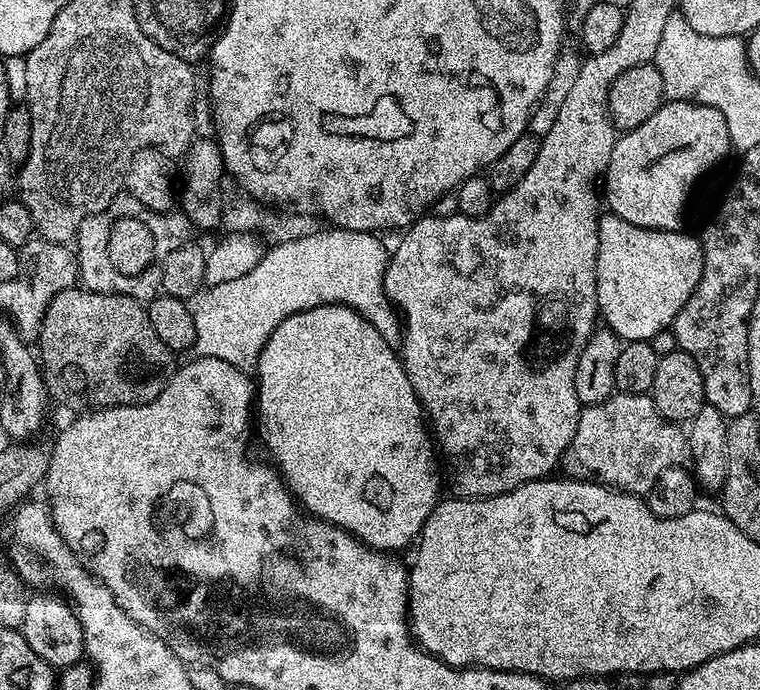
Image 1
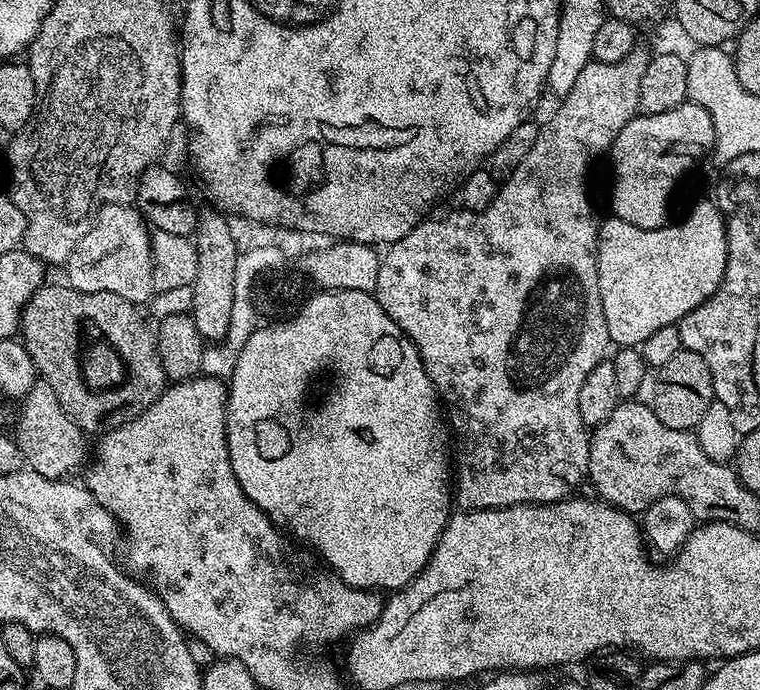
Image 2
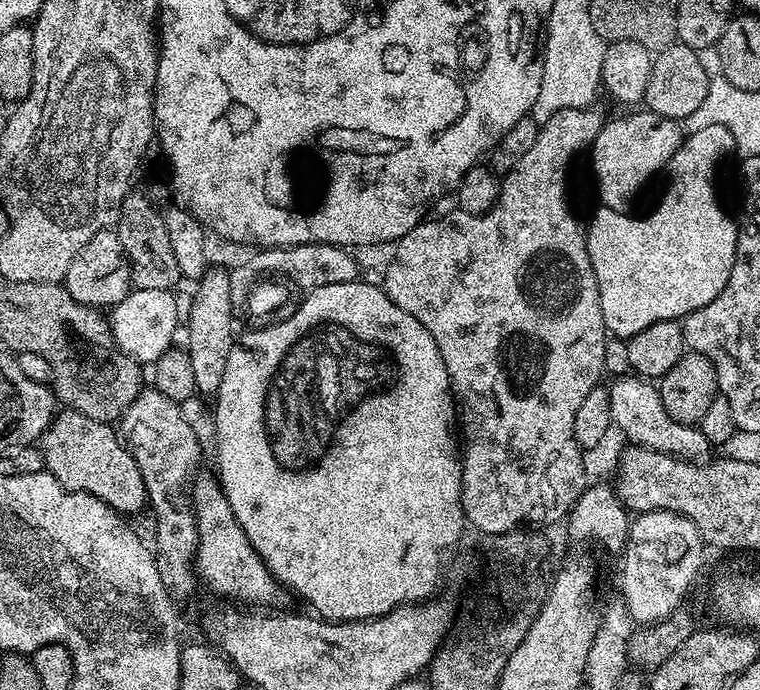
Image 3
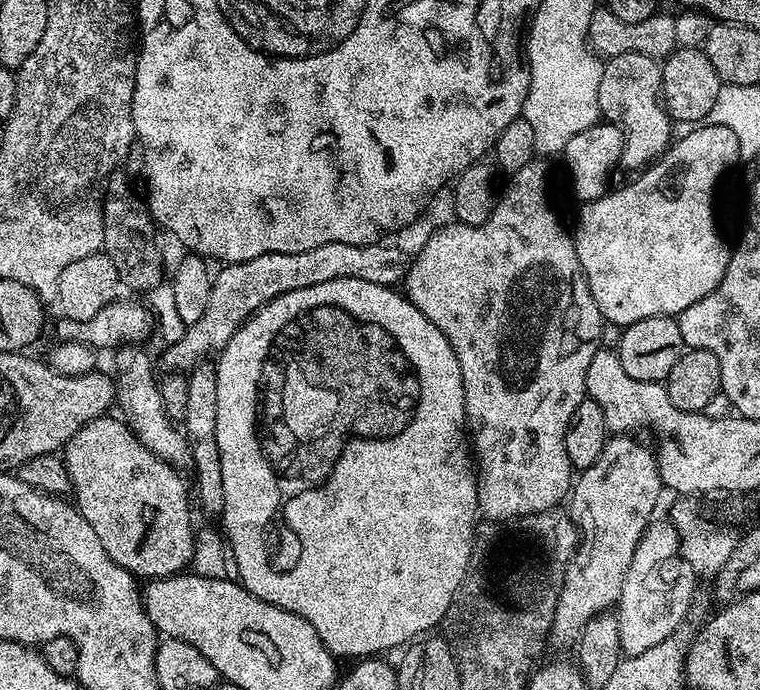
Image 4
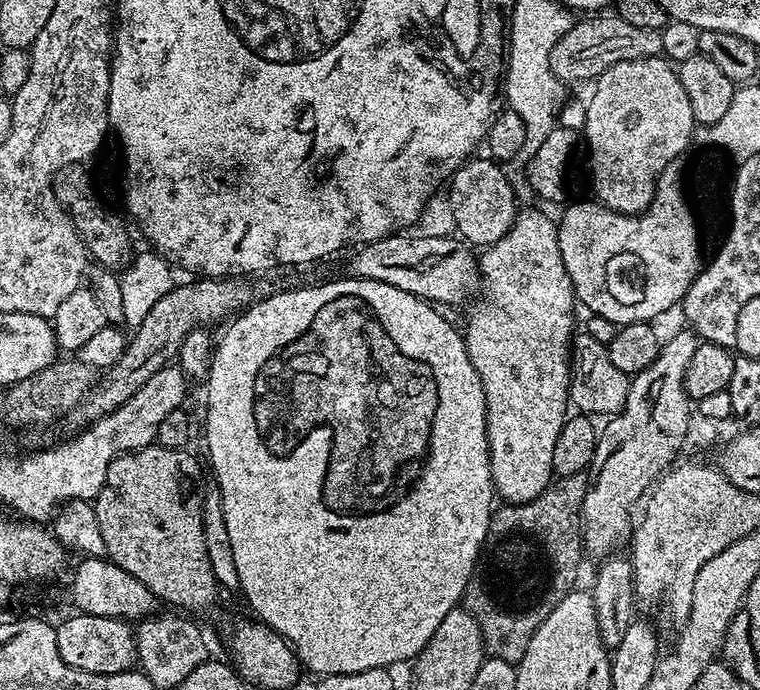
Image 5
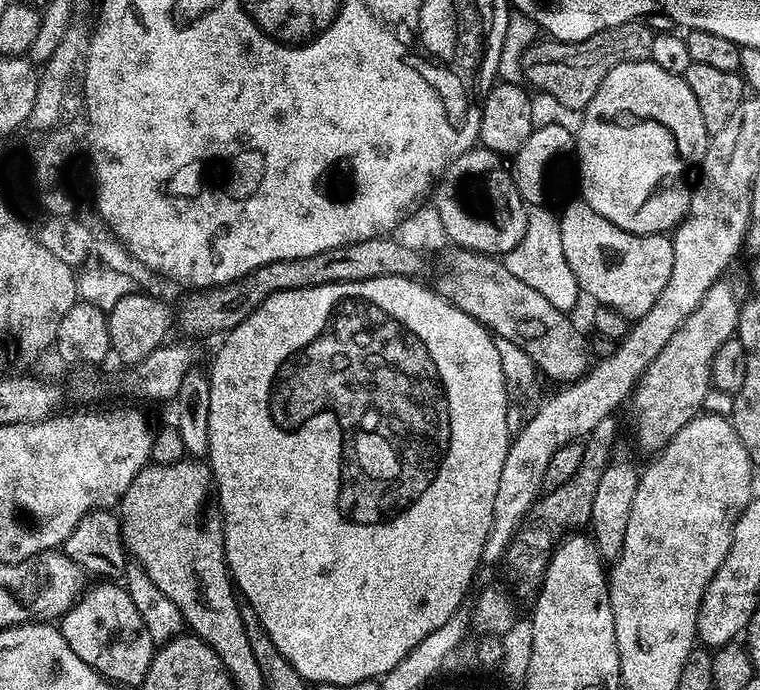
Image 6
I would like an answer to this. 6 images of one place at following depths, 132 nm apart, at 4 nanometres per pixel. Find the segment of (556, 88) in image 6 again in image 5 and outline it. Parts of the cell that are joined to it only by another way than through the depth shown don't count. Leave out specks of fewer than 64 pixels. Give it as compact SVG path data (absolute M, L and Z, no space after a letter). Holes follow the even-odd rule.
M592 14L580 18L554 46L548 61L552 73L565 85L571 86L579 80L595 81L596 77L610 70L618 62L627 60L648 60L663 53L662 38L657 30L642 30L642 26L630 26L615 14Z

